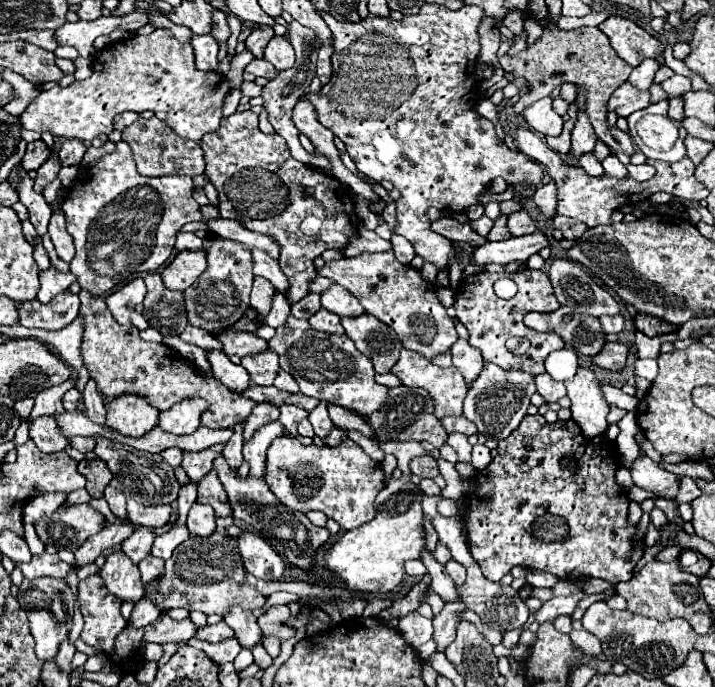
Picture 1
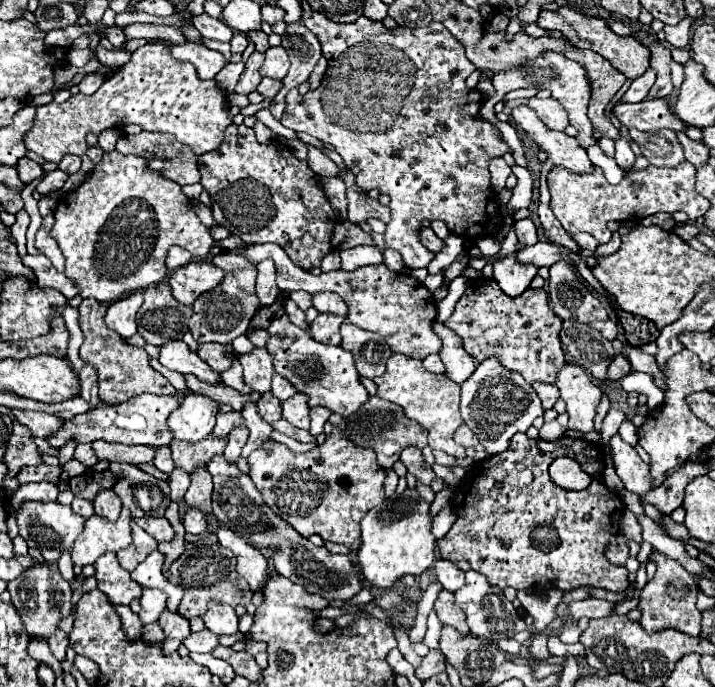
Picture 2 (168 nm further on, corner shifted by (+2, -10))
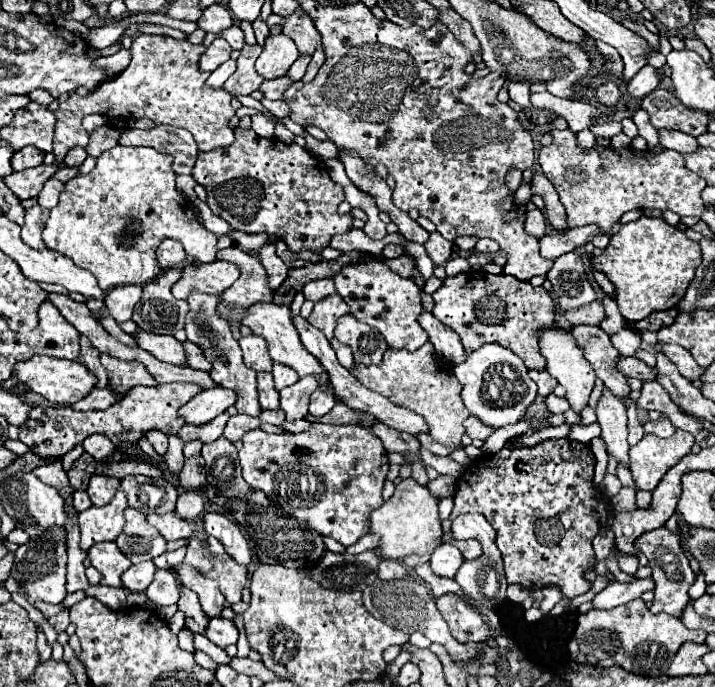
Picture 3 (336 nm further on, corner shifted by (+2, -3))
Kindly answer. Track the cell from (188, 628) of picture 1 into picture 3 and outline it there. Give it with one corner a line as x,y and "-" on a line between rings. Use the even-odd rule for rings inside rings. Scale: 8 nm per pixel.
215,617
209,621
209,627
207,627
207,639
211,643
215,643
217,647
227,647
227,645
233,645
237,643
239,639
239,629
235,627
233,621
229,619
223,619
223,617

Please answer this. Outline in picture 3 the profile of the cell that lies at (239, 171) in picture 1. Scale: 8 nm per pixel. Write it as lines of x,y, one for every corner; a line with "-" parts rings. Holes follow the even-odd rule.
235,129
235,143
231,147
215,149
211,153
201,151
191,175
207,189
207,205
217,217
225,219
237,231
275,235
283,239
293,253
303,249
319,253
329,245
333,235
347,233
353,227
351,213
337,213
337,207
345,201
345,193
341,185
331,181
321,159
313,157
295,143
285,145
275,137
263,139
253,129

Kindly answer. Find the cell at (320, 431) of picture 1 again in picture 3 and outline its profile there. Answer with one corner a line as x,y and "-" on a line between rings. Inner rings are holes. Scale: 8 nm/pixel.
323,385
319,389
313,391
311,395
311,403
309,403
309,413
315,417
323,417
325,413
329,413
335,407
335,395
331,385

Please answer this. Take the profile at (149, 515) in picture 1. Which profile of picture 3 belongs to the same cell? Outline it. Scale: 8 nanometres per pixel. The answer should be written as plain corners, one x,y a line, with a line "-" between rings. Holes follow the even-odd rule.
165,513
165,515
149,515
147,521
159,529
159,533
167,539
167,541
177,541
177,539
189,539
193,529
191,525
177,517
177,513

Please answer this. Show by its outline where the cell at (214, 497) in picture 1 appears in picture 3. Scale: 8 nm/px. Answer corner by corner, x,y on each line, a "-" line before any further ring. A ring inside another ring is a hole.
189,441
183,447
185,465
183,465
183,471
179,473
179,483
187,491
203,491
207,485
201,447
203,447
203,443
199,443
199,441

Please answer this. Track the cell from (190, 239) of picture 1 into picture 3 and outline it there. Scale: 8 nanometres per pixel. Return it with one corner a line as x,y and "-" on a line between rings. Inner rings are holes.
165,239
157,247
155,259
159,261
161,269
171,269
171,267
177,267
177,265
183,265
185,259
187,259
187,255
185,255
181,243
175,243
173,239

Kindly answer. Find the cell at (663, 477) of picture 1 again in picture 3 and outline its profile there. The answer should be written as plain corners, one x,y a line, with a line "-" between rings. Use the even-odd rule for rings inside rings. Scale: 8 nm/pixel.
607,387
601,393
597,403
597,423
601,425
601,437
607,445
607,451
623,465
627,463
627,409
619,397
615,397

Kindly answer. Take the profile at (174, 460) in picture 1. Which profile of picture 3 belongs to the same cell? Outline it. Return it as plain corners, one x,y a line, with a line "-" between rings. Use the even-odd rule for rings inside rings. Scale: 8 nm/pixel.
151,429
151,431
147,431
145,437
149,439
149,443
153,445
153,449
155,449
159,455
165,455
165,451
167,451
167,435
165,435
165,433

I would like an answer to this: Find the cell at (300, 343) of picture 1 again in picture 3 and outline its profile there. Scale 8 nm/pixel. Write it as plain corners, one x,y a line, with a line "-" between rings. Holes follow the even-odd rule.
255,303
251,305
243,319
241,319
241,325
247,325
255,335
263,337
269,345
269,355
275,363
283,363
283,365
289,365
291,369
297,371
299,377
305,377
305,375
319,375
319,383
327,383
329,377
325,373
325,369
321,367
321,363
303,347
301,339
299,339
299,333
297,329
293,327
293,321
291,321
291,311
287,305
275,305
275,303

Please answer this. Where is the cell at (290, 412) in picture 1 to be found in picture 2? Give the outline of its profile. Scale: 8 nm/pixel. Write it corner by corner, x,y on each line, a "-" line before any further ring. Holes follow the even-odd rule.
295,394
293,398
283,402
283,418
297,426
297,428
309,428
309,404
305,394

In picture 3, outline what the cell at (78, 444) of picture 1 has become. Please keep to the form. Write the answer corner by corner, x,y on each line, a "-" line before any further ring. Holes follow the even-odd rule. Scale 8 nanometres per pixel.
91,435
83,441
83,447
89,455
93,455
95,461
103,461
107,457
113,455
115,451
115,445
105,437
105,435

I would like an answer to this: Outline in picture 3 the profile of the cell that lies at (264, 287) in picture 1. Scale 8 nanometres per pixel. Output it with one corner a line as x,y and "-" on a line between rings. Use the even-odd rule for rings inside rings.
265,245
259,249
259,259
269,275
269,287
277,289
285,279
287,279
287,273
289,273
289,267
277,257
275,253
275,245

